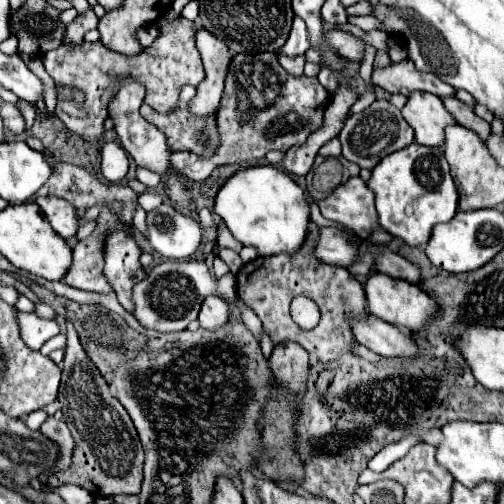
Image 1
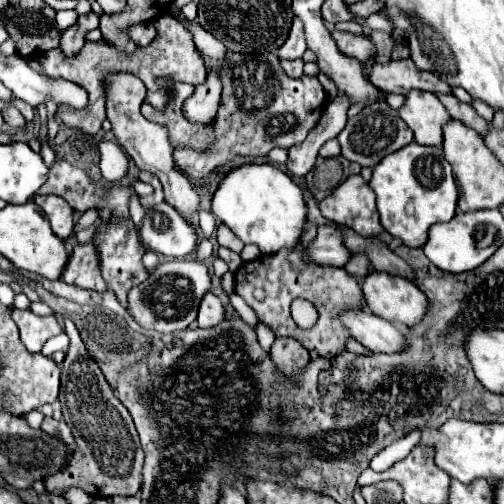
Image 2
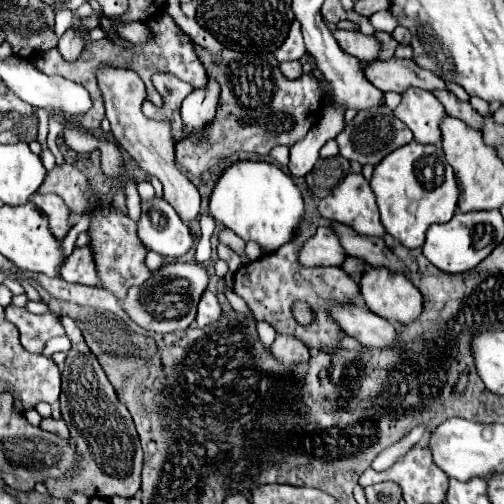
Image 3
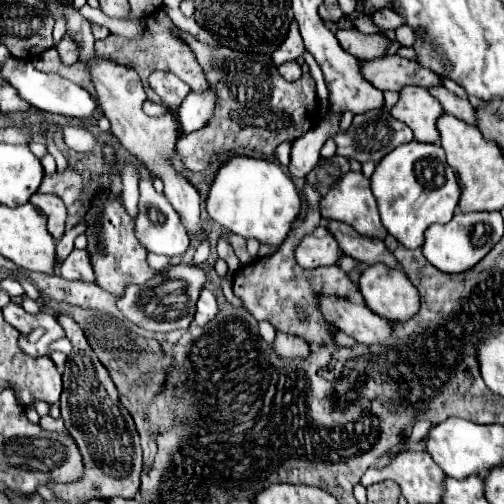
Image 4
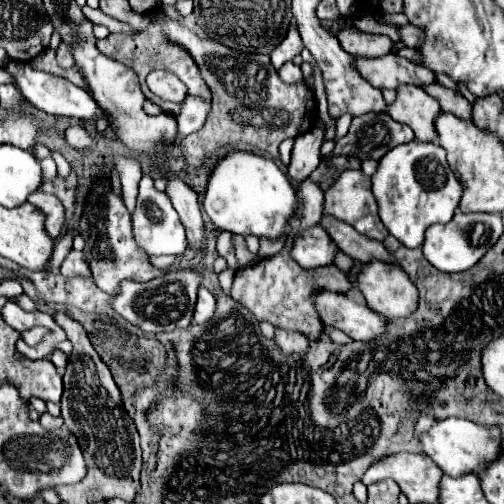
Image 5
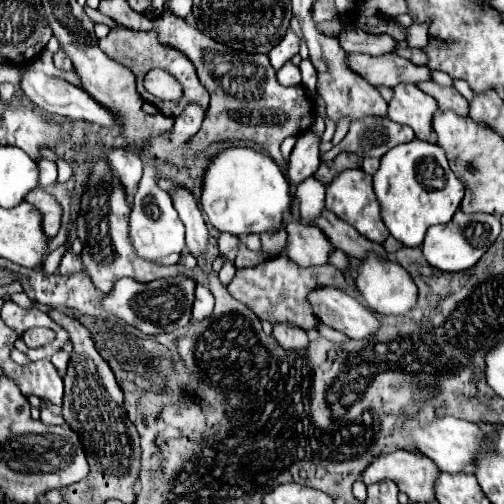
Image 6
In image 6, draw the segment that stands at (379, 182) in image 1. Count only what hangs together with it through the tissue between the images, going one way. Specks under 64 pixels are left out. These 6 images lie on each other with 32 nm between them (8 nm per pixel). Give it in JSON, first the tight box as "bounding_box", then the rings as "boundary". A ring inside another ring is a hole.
{"bounding_box":[374,138,464,246],"boundary":[[[414,138],[384,154],[380,168],[374,174],[374,192],[390,234],[404,246],[420,246],[430,226],[452,220],[464,198],[464,184],[450,170],[438,144]]]}

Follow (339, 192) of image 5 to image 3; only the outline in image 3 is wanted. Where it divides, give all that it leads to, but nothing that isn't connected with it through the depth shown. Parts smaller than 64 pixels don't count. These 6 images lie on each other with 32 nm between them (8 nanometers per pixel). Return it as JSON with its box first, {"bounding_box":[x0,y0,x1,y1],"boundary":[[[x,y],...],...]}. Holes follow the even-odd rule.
{"bounding_box":[318,174,386,238],"boundary":[[[346,174],[346,178],[318,202],[318,212],[322,218],[352,226],[362,236],[382,238],[386,234],[370,182],[362,174]]]}

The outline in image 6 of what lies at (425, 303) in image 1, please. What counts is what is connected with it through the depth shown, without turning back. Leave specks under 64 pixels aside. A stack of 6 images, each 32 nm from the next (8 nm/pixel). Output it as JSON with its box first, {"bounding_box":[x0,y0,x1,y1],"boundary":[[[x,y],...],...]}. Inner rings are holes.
{"bounding_box":[356,252,418,314],"boundary":[[[368,252],[368,256],[360,262],[356,272],[358,272],[356,288],[364,296],[370,310],[380,314],[406,314],[410,308],[414,308],[418,288],[416,284],[412,284],[412,278],[408,276],[408,272],[404,272],[404,268],[400,268],[400,264],[396,264],[394,260],[374,256],[374,252]]]}

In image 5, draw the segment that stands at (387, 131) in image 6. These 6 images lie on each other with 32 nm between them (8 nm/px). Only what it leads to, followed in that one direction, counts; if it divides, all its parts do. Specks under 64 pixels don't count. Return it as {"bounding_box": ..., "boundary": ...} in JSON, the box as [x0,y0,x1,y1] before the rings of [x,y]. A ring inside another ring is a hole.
{"bounding_box":[334,114,414,160],"boundary":[[[364,114],[360,118],[352,120],[352,126],[348,134],[340,140],[336,140],[334,156],[346,154],[346,156],[358,156],[364,158],[376,158],[380,160],[388,150],[392,150],[398,144],[410,142],[414,138],[414,132],[394,122],[388,114]]]}

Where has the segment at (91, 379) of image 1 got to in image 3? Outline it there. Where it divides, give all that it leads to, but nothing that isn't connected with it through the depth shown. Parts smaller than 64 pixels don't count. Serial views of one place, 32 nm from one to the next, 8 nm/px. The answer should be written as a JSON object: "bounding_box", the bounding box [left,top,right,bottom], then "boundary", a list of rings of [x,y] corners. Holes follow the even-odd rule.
{"bounding_box":[46,316,142,500],"boundary":[[[62,316],[60,322],[66,330],[66,336],[72,342],[72,350],[68,352],[64,372],[62,372],[60,410],[62,410],[62,418],[70,430],[70,436],[76,442],[76,450],[80,454],[80,472],[76,472],[72,478],[66,478],[66,480],[50,478],[46,482],[46,488],[50,490],[52,496],[62,498],[62,500],[70,500],[70,496],[74,496],[74,494],[84,494],[86,498],[106,498],[106,500],[114,498],[114,496],[132,498],[140,490],[140,470],[142,470],[142,446],[140,446],[132,416],[126,410],[126,406],[118,400],[114,386],[110,384],[106,372],[98,364],[98,358],[90,352],[90,348],[86,344],[80,328],[76,326],[76,322],[68,316]]]}

